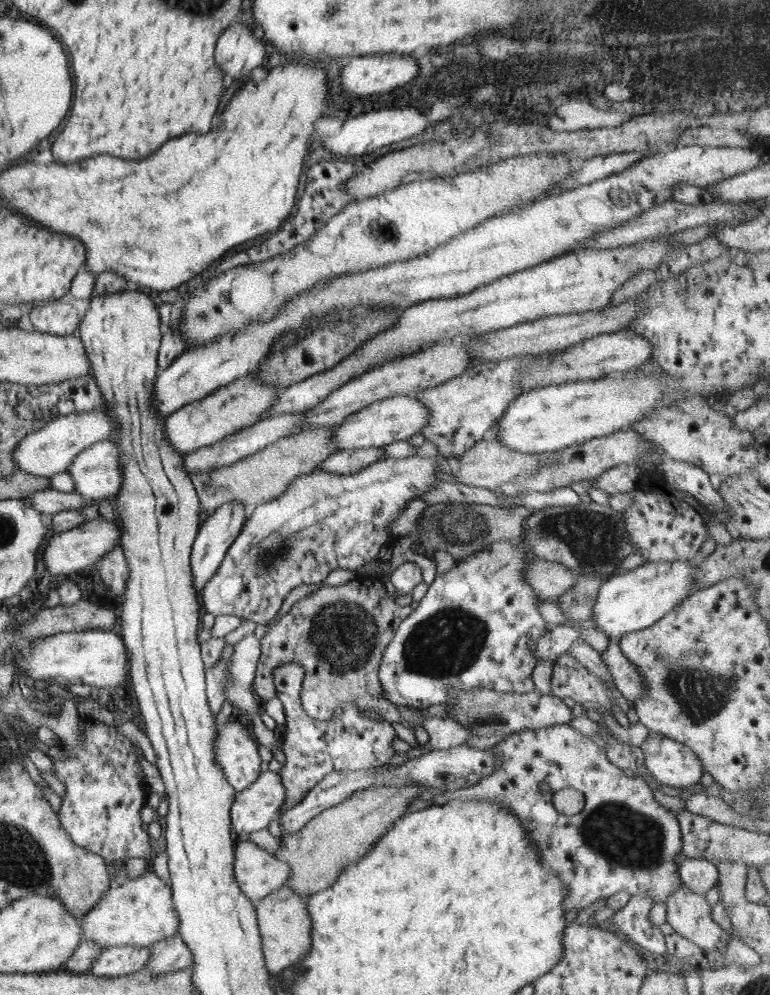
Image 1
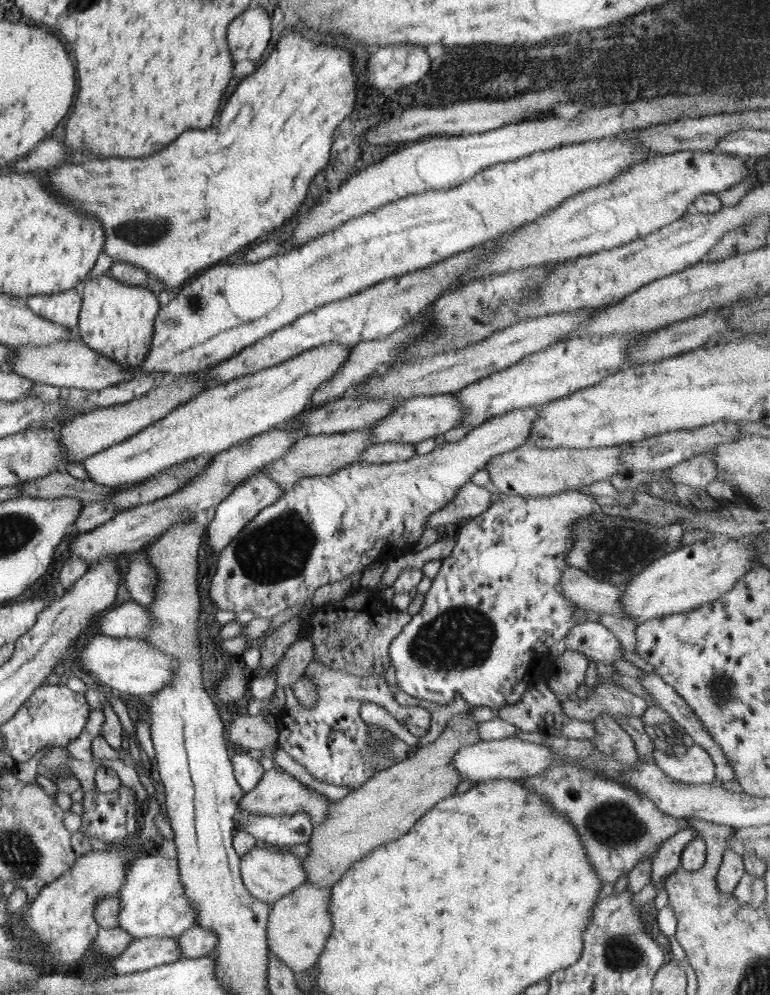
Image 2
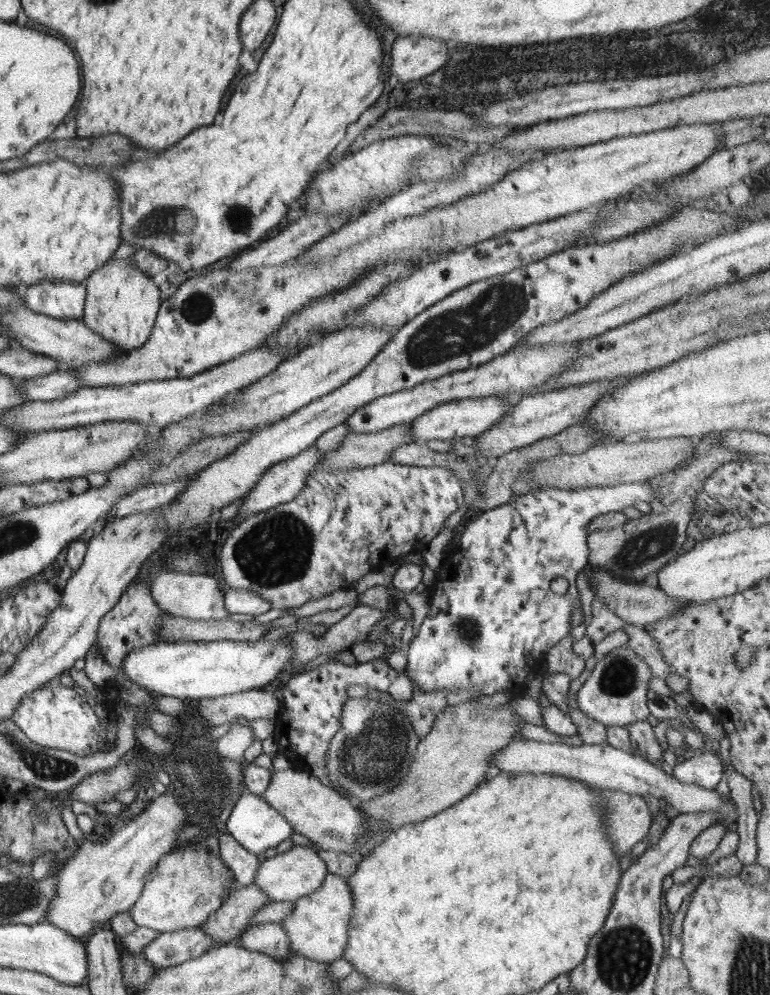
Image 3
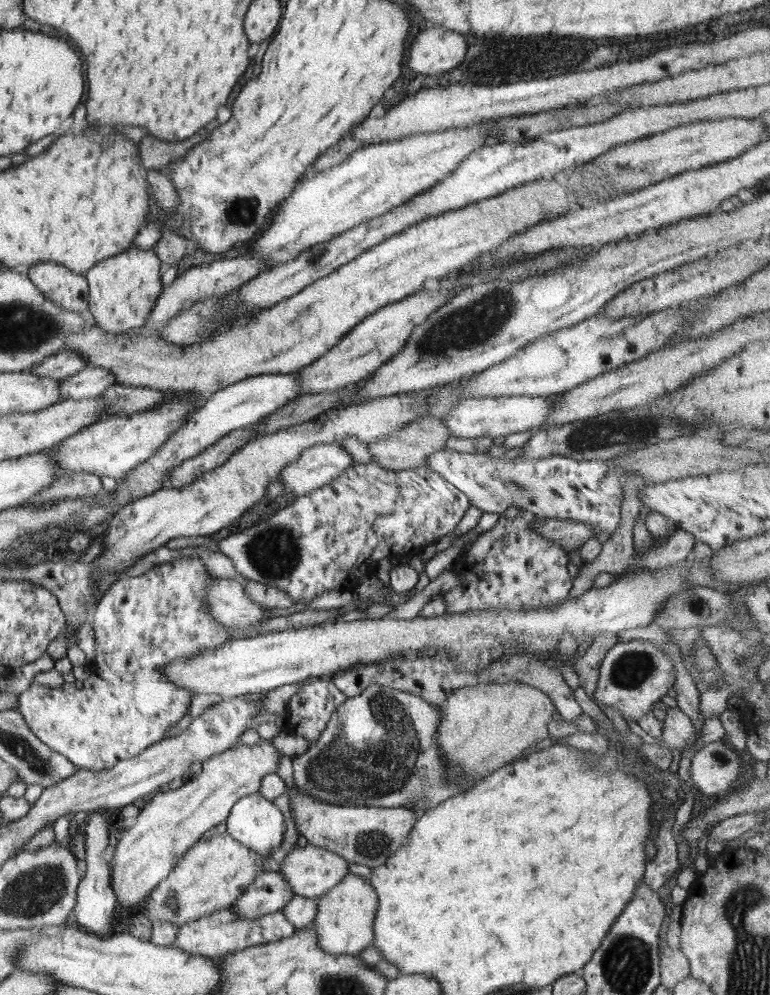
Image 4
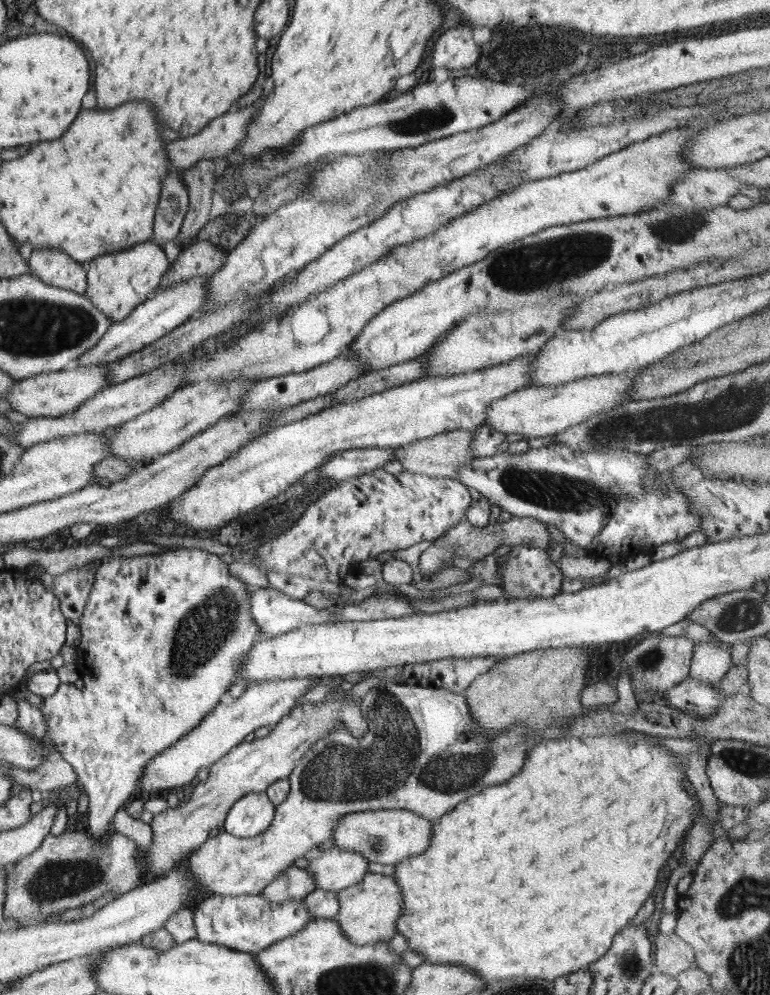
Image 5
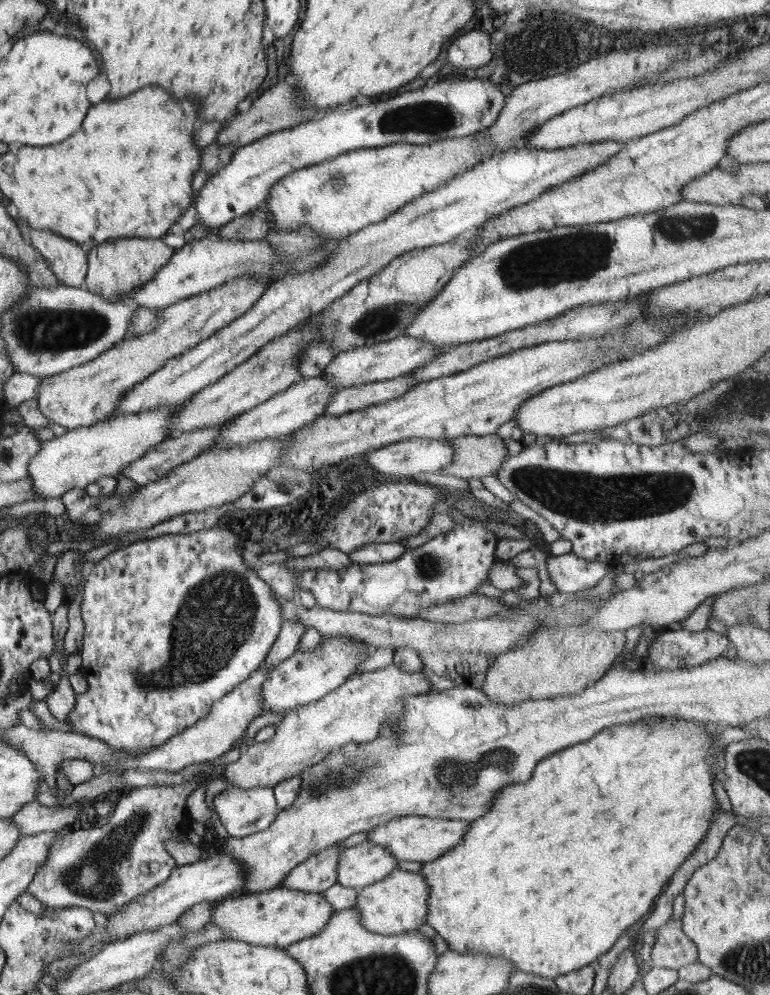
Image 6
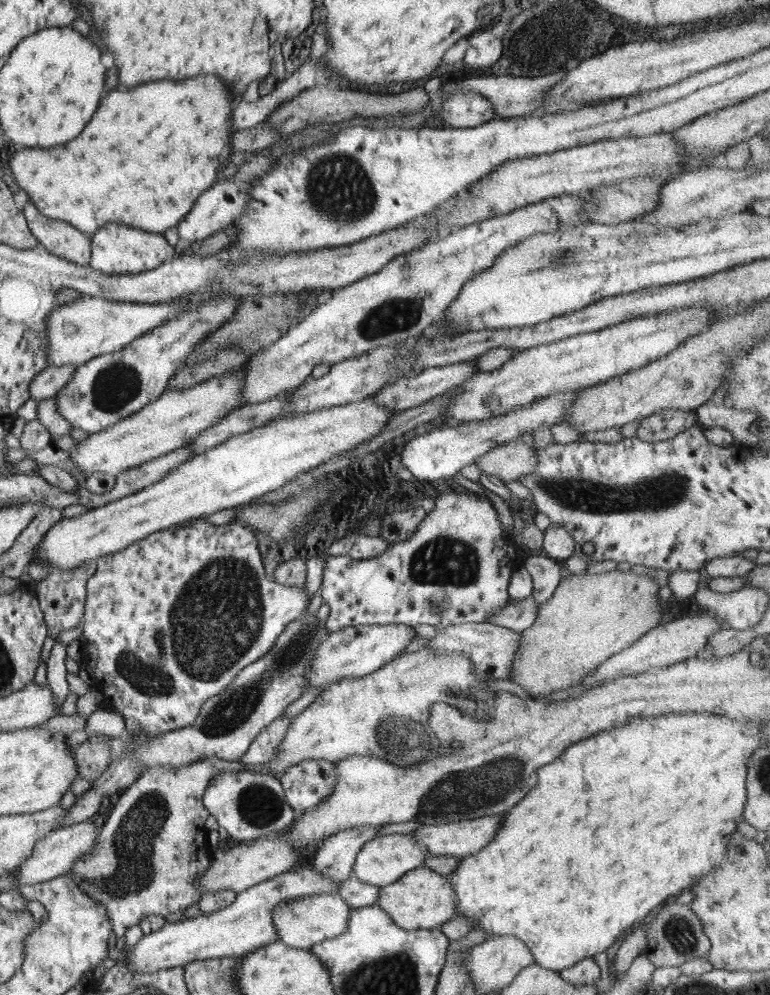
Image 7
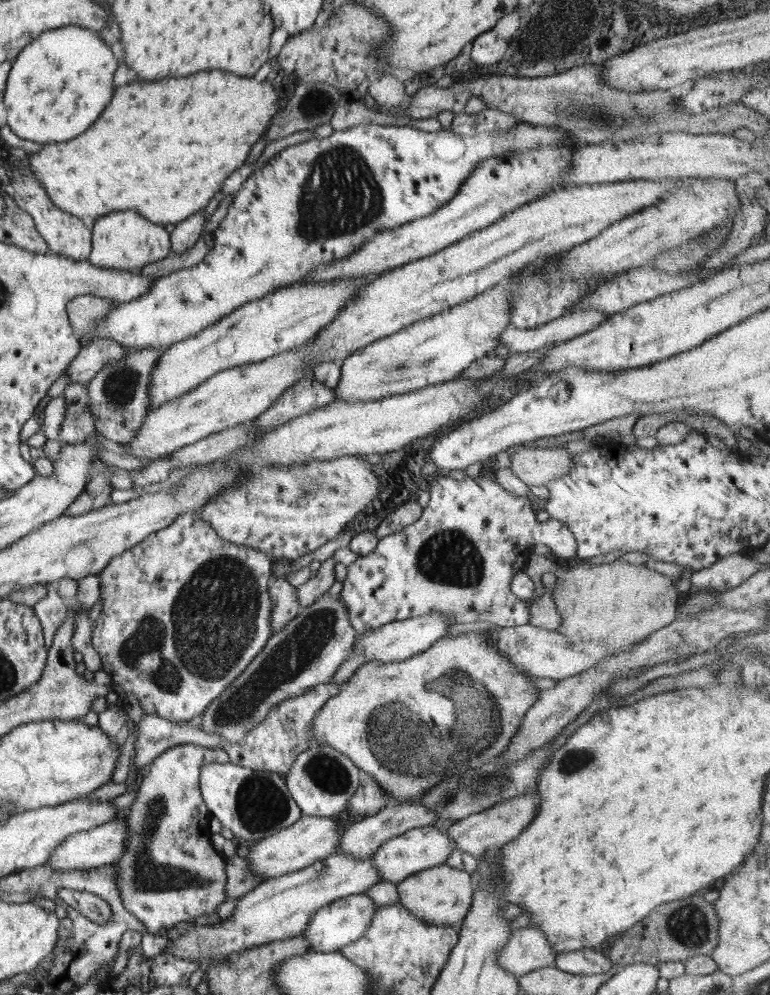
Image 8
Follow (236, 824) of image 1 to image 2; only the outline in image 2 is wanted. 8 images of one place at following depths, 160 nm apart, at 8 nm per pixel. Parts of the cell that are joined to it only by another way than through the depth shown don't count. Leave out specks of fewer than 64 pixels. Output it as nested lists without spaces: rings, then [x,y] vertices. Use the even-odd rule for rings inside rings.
[[[275,768],[267,770],[256,788],[244,795],[241,807],[243,805],[244,811],[250,811],[250,814],[282,817],[294,815],[296,812],[306,812],[306,815],[310,815],[310,819],[312,819],[313,827],[326,821],[331,802],[329,797],[326,798],[326,796],[322,796],[322,793],[306,788],[305,784],[296,780],[291,774]]]

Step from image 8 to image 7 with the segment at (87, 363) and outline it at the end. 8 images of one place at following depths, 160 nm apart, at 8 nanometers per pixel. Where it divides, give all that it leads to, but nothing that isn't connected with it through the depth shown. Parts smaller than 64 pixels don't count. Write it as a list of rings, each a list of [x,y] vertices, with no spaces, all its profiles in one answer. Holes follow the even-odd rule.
[[[76,365],[44,368],[44,371],[32,380],[32,385],[28,387],[30,390],[28,394],[37,401],[56,397],[60,393],[60,389],[72,379],[72,375],[76,373],[76,368]]]

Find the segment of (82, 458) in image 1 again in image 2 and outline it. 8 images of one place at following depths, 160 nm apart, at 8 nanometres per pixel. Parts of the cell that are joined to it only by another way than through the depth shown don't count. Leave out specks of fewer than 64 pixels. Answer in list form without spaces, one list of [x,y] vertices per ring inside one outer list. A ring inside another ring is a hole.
[[[328,343],[278,366],[246,374],[176,407],[164,418],[142,429],[134,437],[98,452],[82,464],[99,485],[114,488],[134,484],[174,465],[198,456],[214,456],[241,441],[262,434],[308,408],[312,393],[330,381],[346,363],[352,346]]]

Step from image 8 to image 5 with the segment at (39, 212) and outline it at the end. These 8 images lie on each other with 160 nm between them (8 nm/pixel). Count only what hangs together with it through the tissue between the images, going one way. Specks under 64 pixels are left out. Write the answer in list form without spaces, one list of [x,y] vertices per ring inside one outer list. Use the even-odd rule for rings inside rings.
[[[56,249],[34,250],[30,256],[31,272],[42,279],[46,284],[53,287],[65,288],[69,291],[84,295],[87,289],[87,269],[86,264],[76,262],[70,255]]]

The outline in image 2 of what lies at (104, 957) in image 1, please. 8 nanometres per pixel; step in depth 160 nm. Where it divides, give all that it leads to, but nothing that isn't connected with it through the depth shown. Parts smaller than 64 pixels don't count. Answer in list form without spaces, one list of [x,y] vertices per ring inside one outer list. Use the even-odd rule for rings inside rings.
[[[144,938],[133,940],[126,950],[110,959],[116,975],[128,975],[176,962],[181,958],[181,948],[177,938]]]

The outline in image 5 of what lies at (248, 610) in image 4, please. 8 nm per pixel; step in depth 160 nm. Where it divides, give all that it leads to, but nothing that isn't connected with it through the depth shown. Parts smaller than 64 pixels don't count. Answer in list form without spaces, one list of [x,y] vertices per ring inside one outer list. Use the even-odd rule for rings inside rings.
[[[260,586],[256,590],[250,588],[248,594],[252,618],[264,637],[280,636],[303,625],[337,622],[330,608],[316,609],[303,600],[289,598],[270,586]]]

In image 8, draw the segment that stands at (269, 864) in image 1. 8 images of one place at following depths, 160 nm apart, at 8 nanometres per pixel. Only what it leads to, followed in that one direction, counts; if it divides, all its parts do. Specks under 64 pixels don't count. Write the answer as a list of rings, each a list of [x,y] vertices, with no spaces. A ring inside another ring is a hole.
[[[434,825],[417,827],[405,834],[384,841],[376,848],[376,853],[372,854],[372,864],[374,864],[376,872],[382,875],[384,881],[399,883],[407,876],[446,863],[446,859],[456,848],[456,843],[453,843],[448,832],[438,830],[438,828],[434,828]]]

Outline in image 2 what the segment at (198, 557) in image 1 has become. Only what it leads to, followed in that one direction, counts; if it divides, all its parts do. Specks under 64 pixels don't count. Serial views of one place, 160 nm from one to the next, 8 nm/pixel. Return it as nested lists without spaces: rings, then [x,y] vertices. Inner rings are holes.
[[[254,475],[242,485],[238,485],[217,507],[214,517],[205,522],[205,533],[210,552],[219,554],[234,540],[238,532],[244,528],[263,508],[274,504],[282,495],[278,483],[270,475]]]

